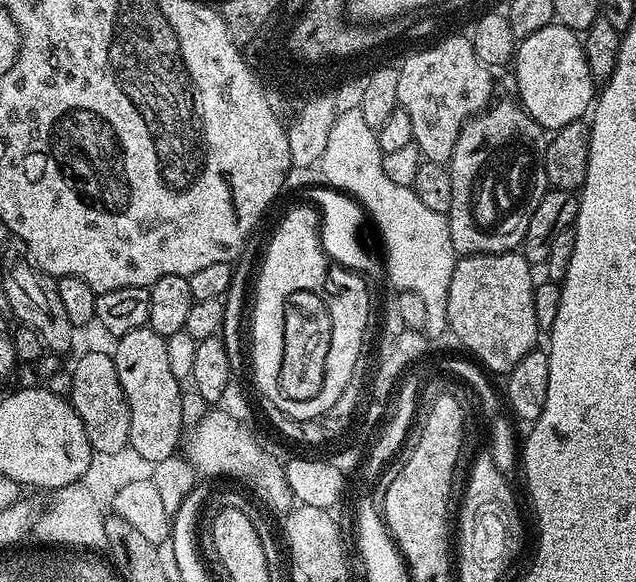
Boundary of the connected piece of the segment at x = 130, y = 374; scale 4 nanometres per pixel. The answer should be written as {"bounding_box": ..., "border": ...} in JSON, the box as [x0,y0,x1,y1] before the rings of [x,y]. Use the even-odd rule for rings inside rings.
{"bounding_box":[111,326,183,464],"border":[[[140,326],[135,332],[127,332],[116,339],[114,346],[117,347],[111,350],[115,372],[119,372],[119,384],[123,384],[131,412],[128,449],[134,450],[148,464],[167,461],[178,453],[183,442],[183,383],[175,380],[171,372],[165,339],[148,326]]]}

